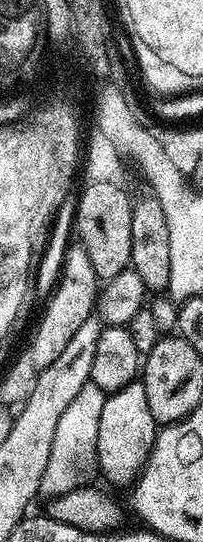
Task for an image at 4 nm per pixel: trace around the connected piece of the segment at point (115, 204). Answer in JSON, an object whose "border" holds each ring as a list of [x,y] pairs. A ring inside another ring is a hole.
{"border":[[[114,180],[99,183],[86,183],[79,197],[79,206],[73,209],[73,225],[78,240],[85,247],[93,263],[93,271],[100,282],[112,281],[131,264],[133,197],[130,197]]]}

